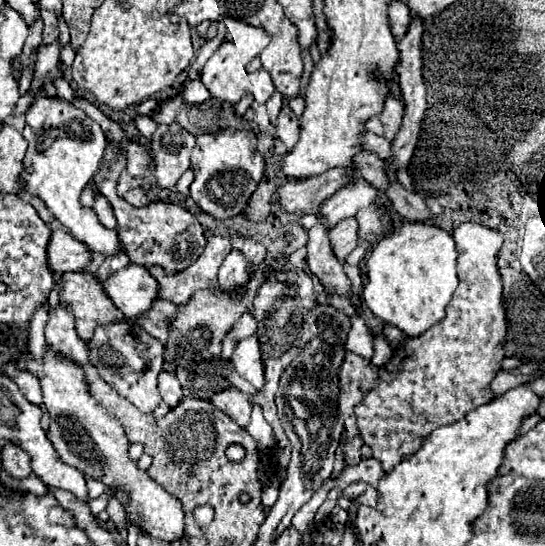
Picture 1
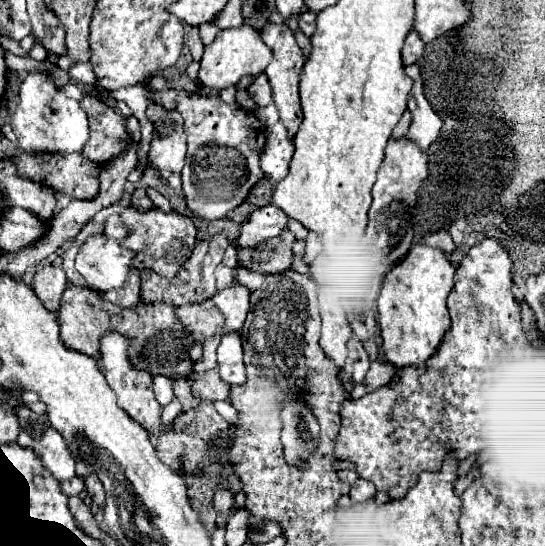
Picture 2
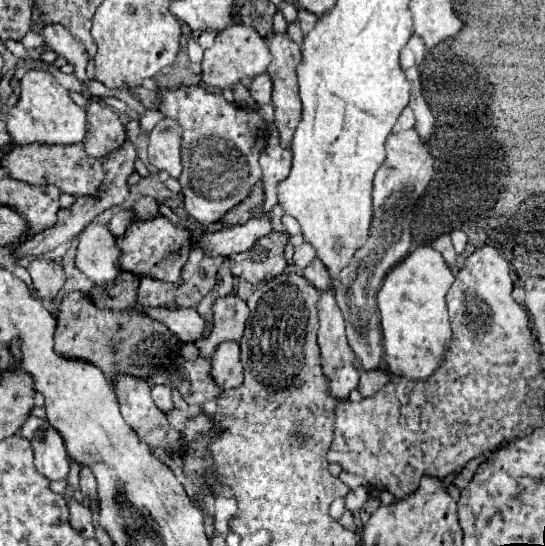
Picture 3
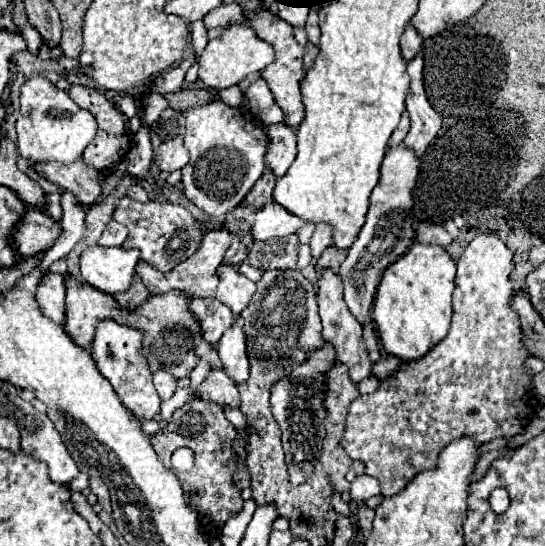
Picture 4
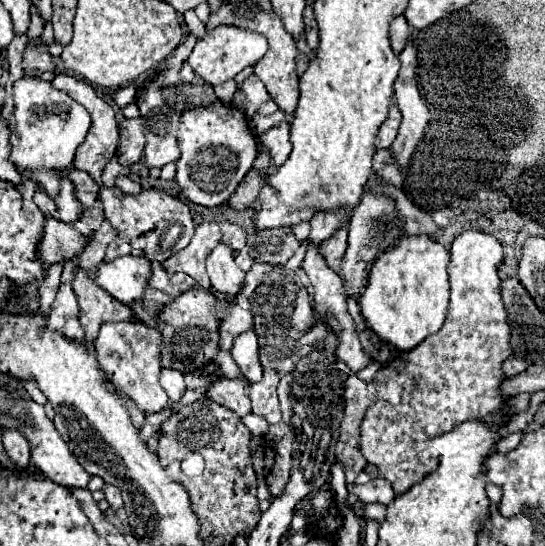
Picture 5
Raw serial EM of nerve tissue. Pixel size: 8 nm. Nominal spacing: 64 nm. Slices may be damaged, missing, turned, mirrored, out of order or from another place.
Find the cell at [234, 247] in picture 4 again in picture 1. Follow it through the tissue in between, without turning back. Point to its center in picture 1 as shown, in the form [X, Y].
[253, 252]

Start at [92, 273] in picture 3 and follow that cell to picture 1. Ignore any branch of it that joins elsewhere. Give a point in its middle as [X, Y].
[133, 290]

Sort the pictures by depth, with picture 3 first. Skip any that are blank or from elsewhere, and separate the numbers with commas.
3, 2, 4, 5, 1

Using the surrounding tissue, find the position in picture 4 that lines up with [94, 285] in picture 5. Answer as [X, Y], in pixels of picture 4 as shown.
[86, 280]

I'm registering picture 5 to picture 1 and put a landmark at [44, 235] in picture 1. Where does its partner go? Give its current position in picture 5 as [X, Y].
[48, 227]

